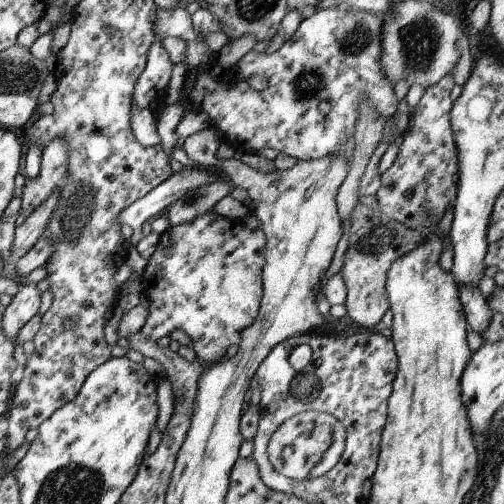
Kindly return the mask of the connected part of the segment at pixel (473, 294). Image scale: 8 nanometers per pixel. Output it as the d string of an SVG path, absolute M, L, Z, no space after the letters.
M460 285L458 290L469 329L481 334L488 328L494 312L487 305L487 300L482 297L478 287Z

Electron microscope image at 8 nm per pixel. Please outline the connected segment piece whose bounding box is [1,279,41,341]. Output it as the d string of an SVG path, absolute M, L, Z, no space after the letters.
M25 280L19 287L18 293L6 308L5 318L1 324L4 334L11 341L18 338L20 329L40 308L40 295L36 284Z

